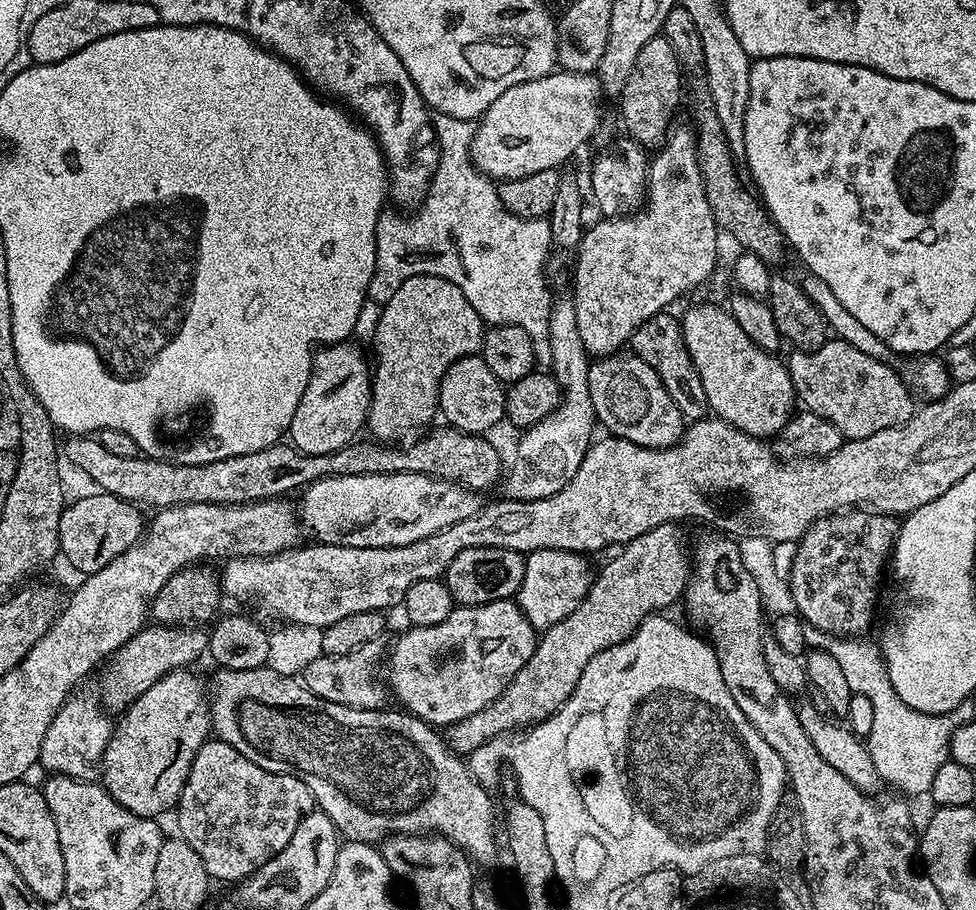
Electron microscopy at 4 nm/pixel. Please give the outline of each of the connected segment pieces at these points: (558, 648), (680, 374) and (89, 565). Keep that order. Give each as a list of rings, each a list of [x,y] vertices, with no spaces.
[[[675,521],[664,523],[623,545],[619,551],[621,553],[608,561],[600,572],[597,571],[580,605],[570,614],[566,614],[562,622],[543,629],[542,635],[537,639],[534,654],[526,662],[526,666],[522,666],[522,670],[514,674],[503,694],[490,702],[490,706],[478,710],[478,714],[470,714],[470,718],[462,718],[462,722],[447,725],[446,739],[449,748],[457,754],[470,754],[478,750],[478,746],[499,741],[499,736],[504,736],[507,732],[515,733],[539,724],[541,720],[555,717],[556,711],[574,694],[578,678],[582,678],[582,670],[586,670],[590,658],[610,646],[628,640],[647,616],[653,615],[657,610],[668,610],[664,608],[670,607],[675,601],[677,603],[683,597],[690,575],[690,556],[689,553],[687,556],[684,548],[682,528],[683,525]]]
[[[665,310],[644,320],[642,326],[638,326],[638,330],[632,335],[630,348],[635,355],[642,358],[642,362],[646,362],[646,366],[655,370],[685,421],[703,420],[710,412],[706,390],[702,390],[702,378],[698,378],[698,370],[686,350],[684,336],[680,332],[680,320],[672,317],[672,314]]]
[[[92,490],[89,496],[80,496],[76,501],[65,503],[64,513],[58,522],[60,552],[80,574],[102,570],[118,554],[130,550],[140,541],[146,531],[146,516],[131,500],[123,500],[109,492]]]

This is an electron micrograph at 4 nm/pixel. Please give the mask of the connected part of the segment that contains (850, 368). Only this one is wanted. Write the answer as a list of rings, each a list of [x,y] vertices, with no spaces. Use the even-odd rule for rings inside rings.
[[[829,338],[816,352],[796,350],[791,354],[792,357],[787,357],[786,367],[799,403],[807,411],[826,418],[826,422],[834,422],[834,426],[838,426],[845,441],[870,438],[870,434],[878,434],[882,430],[897,428],[898,425],[904,424],[912,417],[914,392],[905,383],[903,375],[897,369],[895,372],[891,368],[891,363],[862,354],[861,351],[848,345],[844,340],[837,338]]]

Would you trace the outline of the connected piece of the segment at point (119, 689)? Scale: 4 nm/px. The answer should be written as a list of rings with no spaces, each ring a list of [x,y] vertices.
[[[145,626],[103,665],[99,699],[107,709],[123,710],[167,672],[183,669],[191,660],[203,657],[207,646],[208,632],[200,626]]]

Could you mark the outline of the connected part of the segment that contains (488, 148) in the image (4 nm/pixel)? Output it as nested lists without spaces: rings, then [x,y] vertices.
[[[553,70],[548,76],[510,86],[484,111],[476,124],[472,139],[472,161],[476,169],[491,176],[493,181],[503,182],[514,178],[526,178],[526,174],[538,174],[542,170],[559,169],[592,135],[600,124],[600,92],[602,85],[595,75],[587,72]]]

